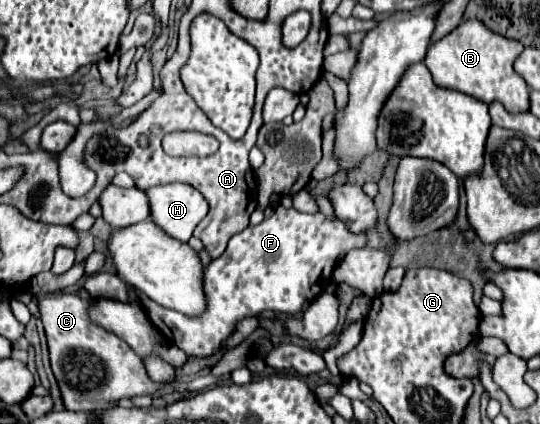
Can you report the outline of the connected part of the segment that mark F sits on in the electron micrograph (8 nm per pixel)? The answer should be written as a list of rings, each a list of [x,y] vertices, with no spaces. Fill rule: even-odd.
[[[275,209],[269,219],[263,219],[255,227],[231,237],[225,253],[205,267],[205,293],[207,311],[199,317],[187,317],[183,313],[161,307],[143,293],[141,305],[147,311],[157,331],[171,343],[193,357],[211,357],[223,349],[231,331],[245,317],[255,317],[261,311],[283,311],[297,315],[307,303],[311,303],[331,281],[335,259],[339,253],[365,247],[365,235],[347,233],[347,227],[339,219],[329,219],[323,213],[301,213],[297,209]]]

